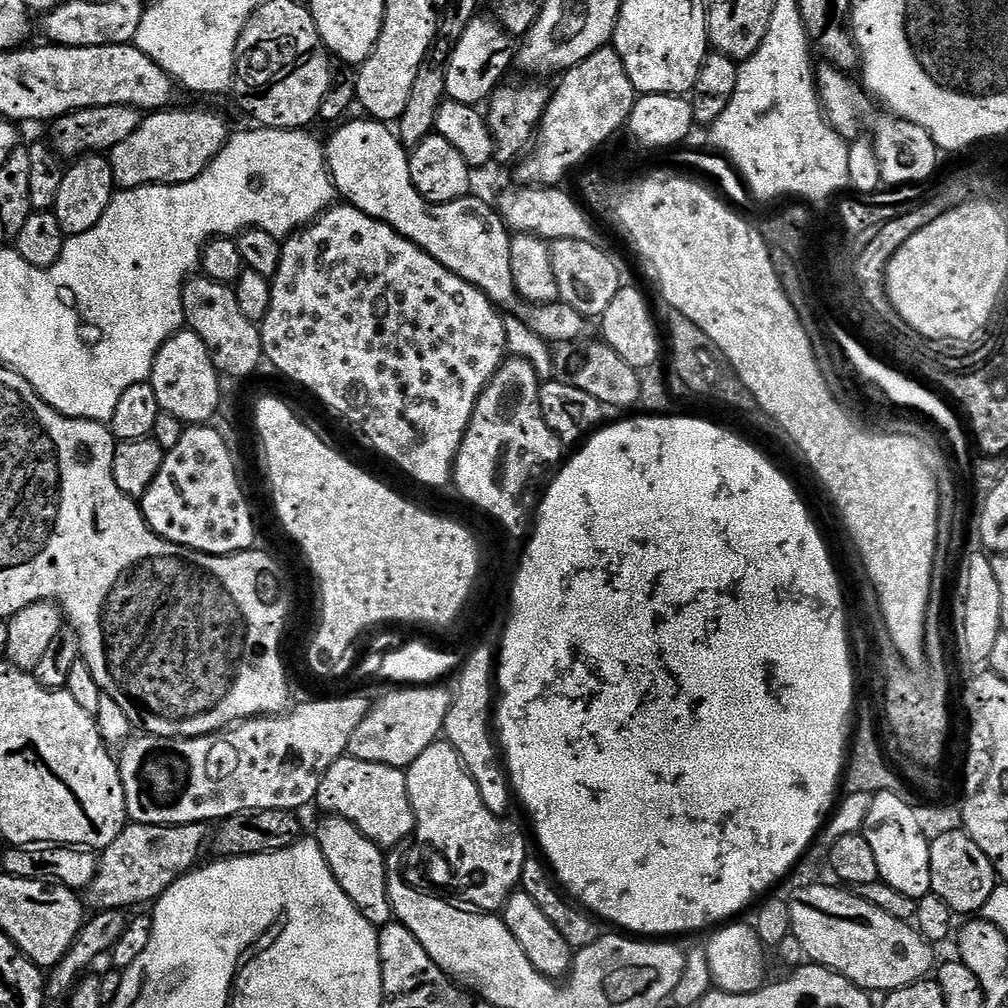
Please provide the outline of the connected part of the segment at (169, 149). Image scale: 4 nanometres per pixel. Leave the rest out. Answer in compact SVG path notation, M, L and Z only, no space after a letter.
M169 107L167 110L157 110L147 113L137 123L136 129L130 134L130 138L125 138L123 142L118 142L110 150L110 159L114 178L121 189L141 188L147 184L181 184L190 182L214 162L214 158L224 149L228 143L230 127L216 112L207 112L204 108L196 108L191 112L188 108Z

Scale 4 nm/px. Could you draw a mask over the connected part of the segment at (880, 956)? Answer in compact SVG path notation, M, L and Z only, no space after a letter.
M812 884L790 904L792 935L802 942L802 950L806 950L811 963L832 969L869 993L889 994L918 983L933 971L933 945L923 940L911 923L890 918L890 914L870 906L870 902L862 902L860 896L835 887Z

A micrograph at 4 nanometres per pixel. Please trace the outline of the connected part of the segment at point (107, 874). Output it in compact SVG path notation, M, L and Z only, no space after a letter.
M129 823L122 834L99 853L100 869L92 885L86 889L87 903L101 912L123 909L123 904L151 905L163 897L164 891L175 880L188 875L201 863L200 855L207 844L209 847L208 824Z

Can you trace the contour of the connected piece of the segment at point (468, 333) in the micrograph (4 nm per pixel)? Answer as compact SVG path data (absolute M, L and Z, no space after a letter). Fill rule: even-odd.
M344 202L333 206L323 216L316 217L311 224L293 232L283 241L282 262L278 266L278 274L271 277L272 293L270 294L270 310L264 320L259 321L260 337L264 347L264 360L272 363L282 375L304 388L309 388L328 408L333 408L340 416L345 416L360 432L389 460L397 464L406 475L428 488L444 488L453 483L452 467L456 464L456 455L462 446L462 440L470 426L470 420L478 411L476 404L484 391L489 391L501 364L506 359L504 351L508 348L508 328L504 325L505 317L501 309L493 304L482 290L470 286L458 274L446 270L442 262L430 258L418 245L410 242L402 234L398 234L388 224L370 218L362 210L353 208ZM332 280L352 280L344 288L345 300L335 300L336 292L332 289Z

